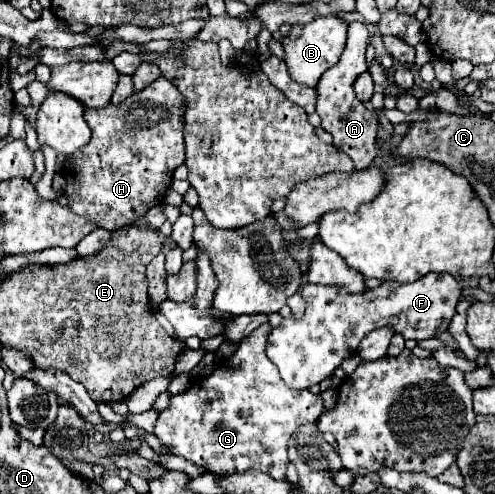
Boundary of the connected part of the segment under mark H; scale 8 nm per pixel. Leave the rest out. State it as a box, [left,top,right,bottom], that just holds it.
[61,77,185,231]

